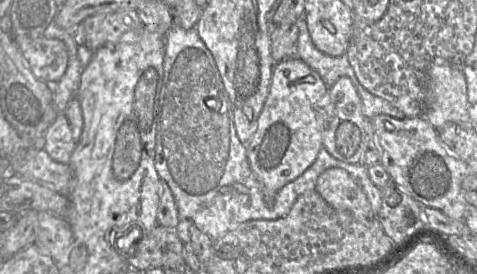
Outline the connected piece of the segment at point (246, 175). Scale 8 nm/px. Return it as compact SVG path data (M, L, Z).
M174 24L167 30L163 68L154 109L155 168L162 182L168 186L174 197L180 221L191 220L198 229L213 241L217 241L243 223L254 220L278 220L289 213L300 195L315 191L318 177L331 168L342 169L353 177L368 199L372 218L377 218L382 204L382 189L371 181L368 167L361 163L350 164L337 160L323 148L312 165L298 178L281 188L275 194L273 205L268 205L264 199L264 187L259 183L249 165L247 148L237 136L231 113L231 103L213 55L195 29L184 29Z

